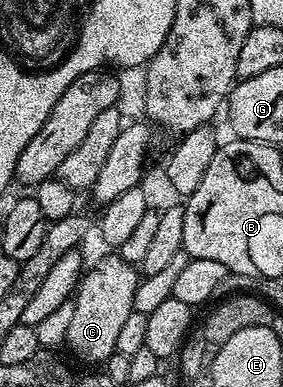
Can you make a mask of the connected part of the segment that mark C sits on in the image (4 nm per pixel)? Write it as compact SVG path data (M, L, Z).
M110 254L114 256L102 256L94 265L87 267L81 274L77 289L72 296L74 309L72 319L68 325L65 347L71 348L82 360L87 360L87 365L98 366L107 360L113 352L116 352L116 337L120 334L124 321L128 314L134 310L134 299L136 298L136 286L140 279L140 272L135 265L130 264L120 254Z

